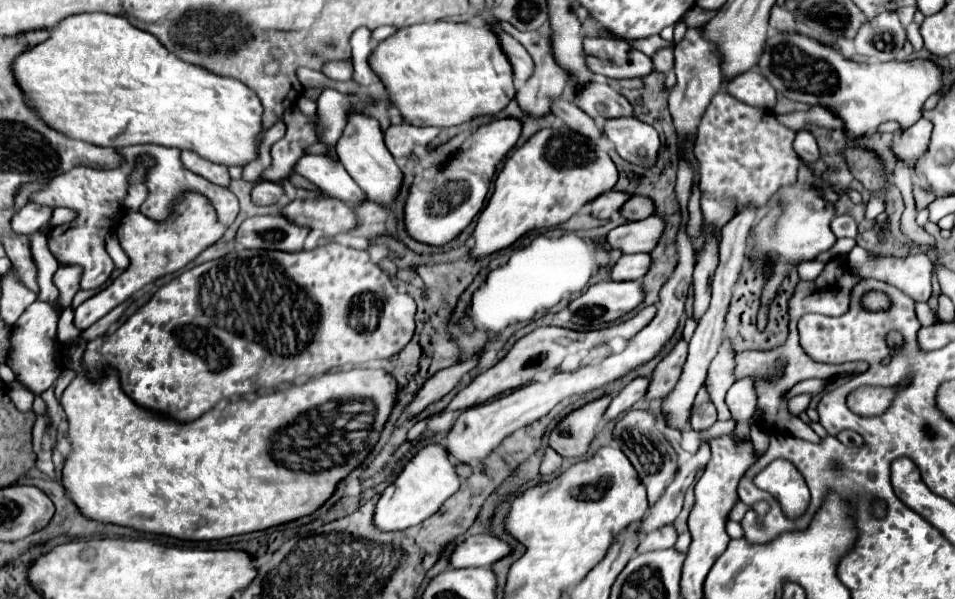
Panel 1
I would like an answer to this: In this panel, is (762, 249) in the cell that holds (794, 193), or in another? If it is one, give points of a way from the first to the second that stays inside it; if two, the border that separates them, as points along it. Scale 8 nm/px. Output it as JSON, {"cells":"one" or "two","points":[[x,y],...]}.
{"cells":"one","points":[[771,246]]}

